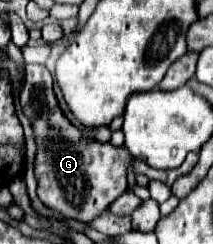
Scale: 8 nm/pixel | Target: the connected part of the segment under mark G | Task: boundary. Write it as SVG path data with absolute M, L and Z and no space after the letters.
M27 64L25 74L27 80L19 96L19 106L33 126L37 142L37 156L35 156L35 178L39 182L37 196L47 208L53 208L67 218L89 224L127 190L129 164L133 164L135 174L147 174L149 180L159 180L167 186L171 186L179 176L189 174L191 168L197 164L197 154L191 152L179 168L155 170L131 158L131 154L125 148L115 148L111 144L99 144L99 142L81 142L81 130L71 126L57 106L53 94L53 76L49 74L49 70L43 64Z

